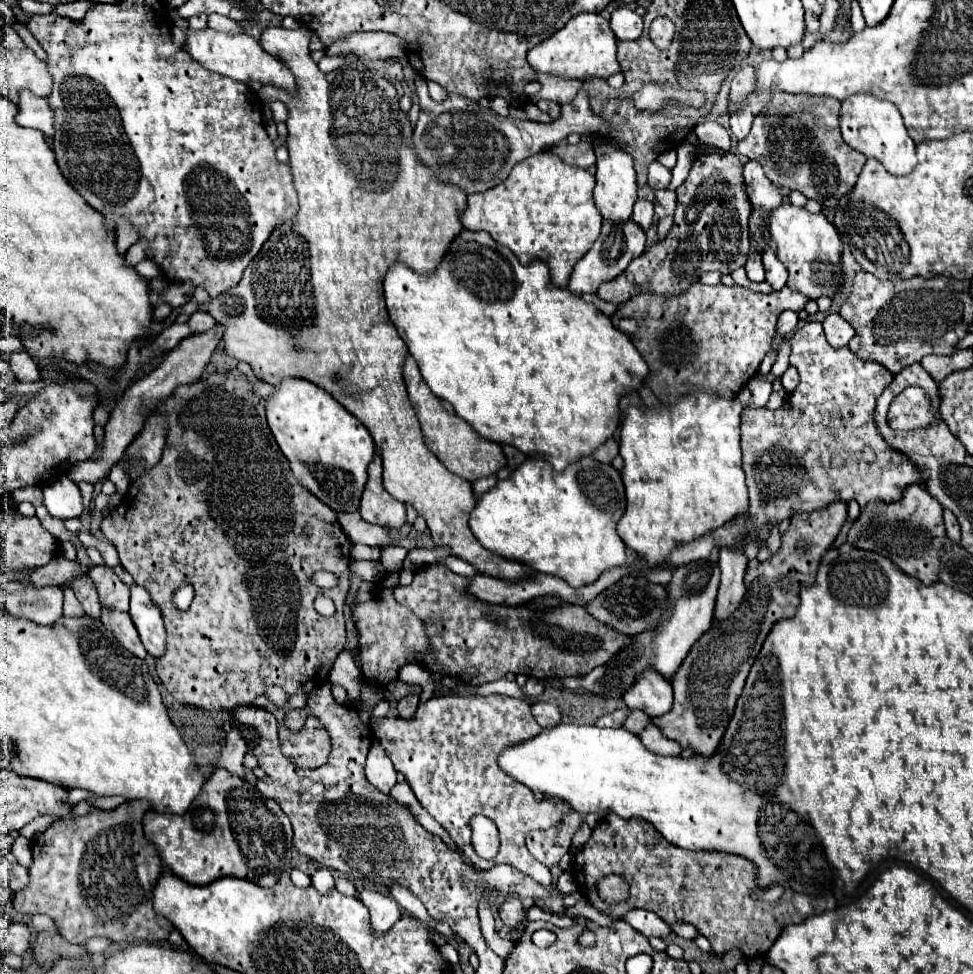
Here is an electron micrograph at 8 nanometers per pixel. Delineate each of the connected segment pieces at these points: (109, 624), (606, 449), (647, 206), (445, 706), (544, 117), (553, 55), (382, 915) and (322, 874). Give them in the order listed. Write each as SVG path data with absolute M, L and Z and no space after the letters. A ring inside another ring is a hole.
M102 610L100 622L102 622L108 630L112 630L114 638L116 638L128 652L132 652L134 656L138 656L138 658L142 658L142 660L146 658L146 650L144 650L144 646L142 646L142 642L140 642L140 638L138 638L138 632L136 632L136 628L134 628L134 624L132 624L132 620L130 620L130 614L118 612L118 610Z
M608 438L602 446L598 446L596 450L594 450L594 458L598 460L598 462L612 462L612 458L618 454L618 442L616 440L612 440L612 438Z
M636 200L632 220L638 222L644 230L648 230L648 226L652 224L652 218L654 218L654 206L652 206L652 202L650 200Z
M502 694L432 696L418 706L414 720L380 718L372 724L376 738L394 768L408 780L422 808L446 828L462 854L478 870L508 864L549 890L552 886L550 870L528 852L524 840L532 830L546 830L558 824L562 816L570 812L570 806L558 800L536 802L534 794L520 782L502 774L496 762L498 750L542 732L528 702ZM476 814L492 818L500 830L500 852L490 862L480 858L470 842L470 818Z
M526 104L524 112L526 112L528 118L534 120L534 122L552 122L552 118L550 118L548 114L544 114L536 104Z
M578 14L574 16L562 30L540 42L528 52L528 62L536 72L558 74L564 78L608 78L620 72L620 64L616 60L616 36L600 14Z
M360 890L358 892L362 904L370 910L372 916L372 928L376 930L376 934L382 934L386 930L390 930L394 926L394 922L402 916L402 910L398 906L398 902L394 898L390 898L388 894L376 892L376 890Z
M318 868L312 876L312 886L322 894L334 890L334 874L328 868Z

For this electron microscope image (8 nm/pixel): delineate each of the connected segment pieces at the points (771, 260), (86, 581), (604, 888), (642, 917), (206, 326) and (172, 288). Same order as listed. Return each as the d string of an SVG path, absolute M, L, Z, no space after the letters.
M768 246L768 248L764 250L762 262L764 262L764 268L766 268L766 282L772 286L772 290L782 290L782 288L786 286L788 272L786 272L784 264L778 262L772 246Z
M80 576L80 578L76 578L76 580L70 582L70 588L74 590L76 598L78 598L80 604L84 606L84 612L86 612L90 618L98 620L102 608L100 608L98 594L96 594L96 590L94 590L90 578L88 578L88 576Z
M606 876L602 878L602 882L598 882L598 892L602 894L602 898L610 904L614 902L622 902L626 900L626 894L628 894L628 886L622 878L618 876Z
M630 910L626 916L622 916L622 920L628 922L634 930L638 930L644 936L664 938L670 934L670 926L662 918L646 910Z
M194 312L186 324L190 326L190 334L202 334L216 326L214 318L208 312Z
M184 282L184 284L170 284L160 296L158 294L152 296L152 306L156 308L156 306L160 306L160 304L166 302L172 308L180 308L186 302L190 302L192 292L194 292L194 286L190 286L188 282Z

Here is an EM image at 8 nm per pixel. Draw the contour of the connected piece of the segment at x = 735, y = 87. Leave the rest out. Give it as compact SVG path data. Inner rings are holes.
M742 64L738 68L738 72L734 74L734 80L732 80L732 88L730 88L730 100L734 104L730 104L732 110L738 110L746 98L746 94L750 94L754 86L754 66L750 64Z

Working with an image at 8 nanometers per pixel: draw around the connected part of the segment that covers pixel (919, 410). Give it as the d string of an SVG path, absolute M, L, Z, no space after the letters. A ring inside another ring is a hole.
M910 386L894 398L888 410L888 424L896 430L926 428L932 422L932 410L922 388Z

